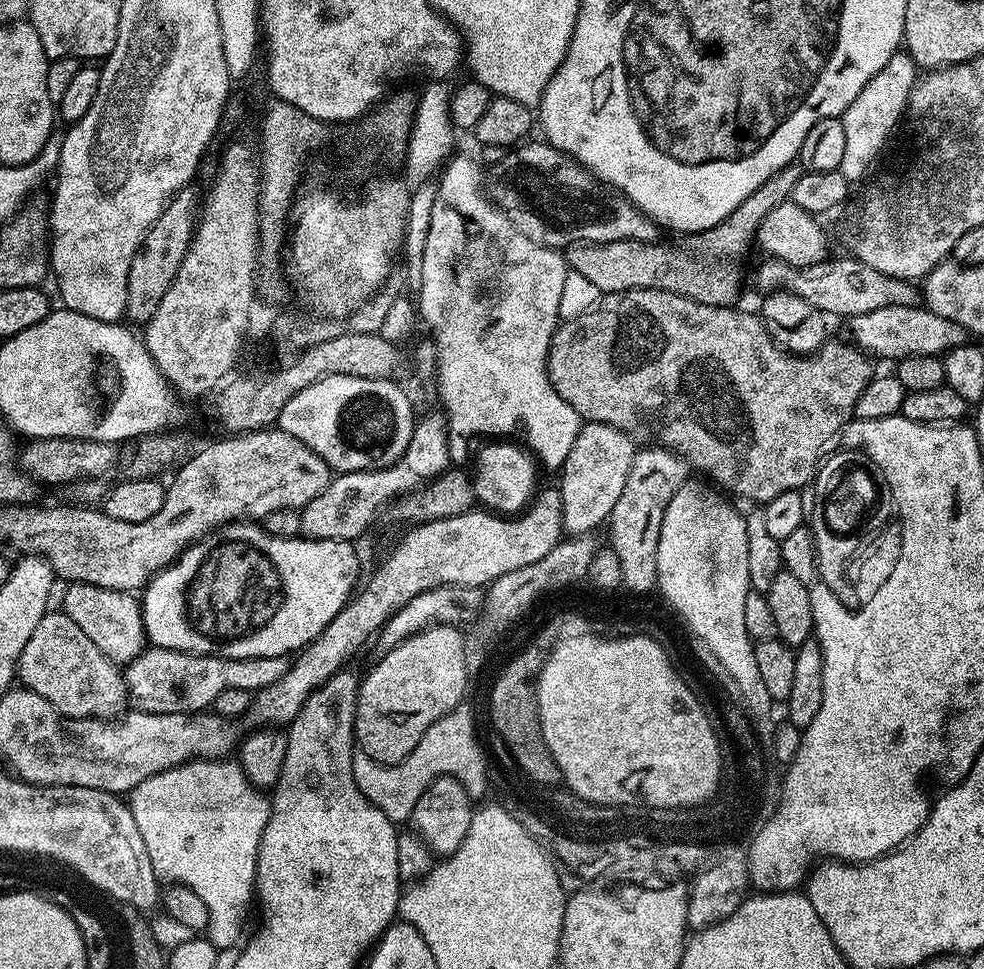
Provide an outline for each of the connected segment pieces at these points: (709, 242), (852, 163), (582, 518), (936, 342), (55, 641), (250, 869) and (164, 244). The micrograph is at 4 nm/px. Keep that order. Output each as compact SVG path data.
M796 162L778 170L778 174L766 178L766 182L762 182L762 186L758 186L758 190L754 190L754 194L750 194L750 198L746 198L746 202L742 202L738 206L738 210L734 210L726 218L722 218L722 222L718 222L718 226L705 232L689 235L685 239L688 241L681 248L667 248L664 242L647 244L637 240L623 240L609 244L574 244L566 252L569 269L575 275L577 272L586 283L593 284L598 290L597 293L600 294L649 288L650 290L667 290L690 298L694 302L702 302L719 308L735 305L736 299L740 296L740 274L736 270L735 260L742 259L747 254L748 247L753 247L758 226L762 226L762 218L766 218L766 214L770 214L770 210L774 210L774 206L782 206L791 201L792 191L801 175L802 169Z
M907 51L896 52L862 86L862 94L850 102L850 106L844 111L842 117L842 127L846 133L846 147L842 153L842 162L839 166L839 172L850 182L860 180L868 172L868 167L880 156L880 151L884 148L884 143L888 140L888 135L896 128L896 123L902 120L902 117L908 111L908 99L912 93L912 87L918 79L918 69L916 63L912 61Z
M588 422L581 427L578 438L574 438L574 446L570 446L566 462L558 472L565 533L572 536L592 534L599 524L601 527L607 521L614 506L618 506L618 498L622 498L637 451L637 441L614 426Z
M882 306L882 310L870 310L870 314L851 317L851 343L869 357L881 356L884 360L895 362L907 356L938 356L943 357L951 348L959 348L965 343L966 333L958 322L950 322L950 318L938 318L929 308L923 306Z
M49 610L38 622L34 634L30 635L30 640L22 650L18 680L34 694L42 694L42 698L46 698L46 702L50 702L54 710L70 718L111 720L119 717L128 704L128 687L124 685L123 671L114 661L106 658L106 654L102 654L102 650L98 650L98 646L94 646L94 642L86 638L86 633L74 623L74 618L70 618L62 610Z
M221 758L218 760L188 760L184 764L179 764L173 768L166 768L153 776L147 776L137 788L133 788L130 793L130 807L132 817L138 826L138 834L142 834L142 842L146 842L146 854L150 854L150 862L154 866L154 874L157 881L165 882L170 880L173 885L180 885L189 888L202 898L209 910L209 922L206 929L207 939L216 945L217 949L233 947L240 936L240 908L244 908L248 903L253 903L254 889L256 887L256 859L258 858L258 846L260 845L260 835L262 830L266 830L266 822L272 813L272 806L269 797L261 789L251 784L246 778L246 774L240 769L239 763L232 758Z
M192 186L183 188L172 197L171 202L152 224L151 230L144 236L143 243L130 262L126 298L126 312L132 312L132 315L127 318L129 321L136 316L136 324L140 324L140 316L146 316L148 319L154 316L163 295L174 280L174 274L182 258L188 253L188 246L192 243L194 235L194 210L192 214L192 199L196 196L194 189L195 187Z

